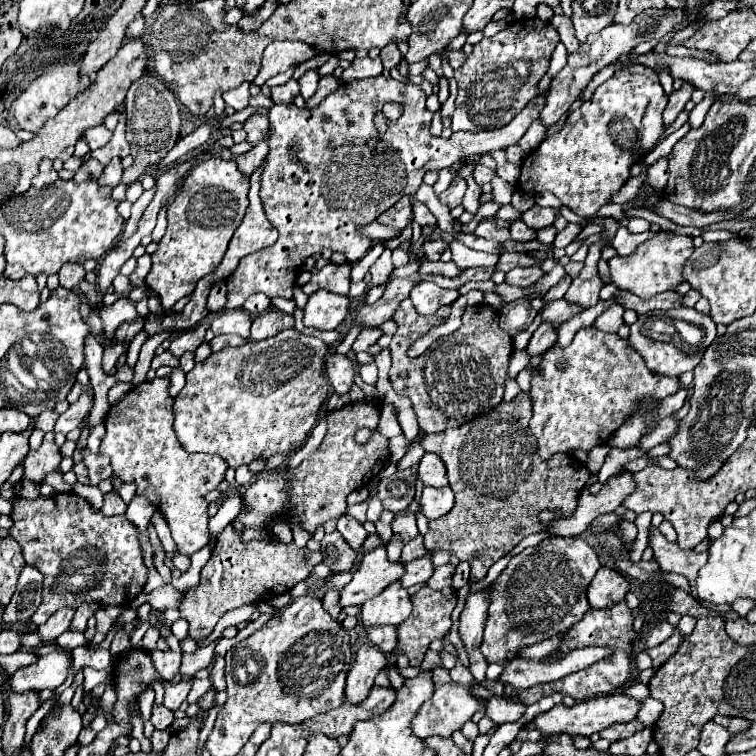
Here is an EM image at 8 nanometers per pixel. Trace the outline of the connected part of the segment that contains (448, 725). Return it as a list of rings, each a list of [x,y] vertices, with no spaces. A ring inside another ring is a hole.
[[[444,683],[438,687],[424,703],[416,717],[412,719],[412,731],[416,737],[424,739],[430,735],[450,737],[456,729],[462,729],[462,725],[478,711],[484,709],[486,703],[472,695],[472,689],[478,685],[464,685],[464,683]]]

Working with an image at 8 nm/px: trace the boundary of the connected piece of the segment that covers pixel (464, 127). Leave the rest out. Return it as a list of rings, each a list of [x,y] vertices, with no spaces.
[[[530,17],[508,25],[490,39],[482,39],[472,47],[464,65],[454,71],[458,81],[456,111],[452,115],[452,131],[486,131],[508,125],[528,101],[536,97],[536,83],[550,67],[550,57],[558,43],[558,33],[548,21]]]

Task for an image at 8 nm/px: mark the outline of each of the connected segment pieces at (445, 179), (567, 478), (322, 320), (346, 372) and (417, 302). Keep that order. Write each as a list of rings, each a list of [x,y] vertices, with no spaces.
[[[448,167],[448,169],[440,169],[438,171],[438,181],[434,183],[434,193],[440,193],[440,191],[444,191],[448,185],[450,185],[450,181],[454,179],[454,171]]]
[[[518,393],[514,401],[510,401],[510,403],[500,403],[496,409],[488,411],[486,415],[482,415],[482,417],[474,419],[474,421],[464,423],[462,427],[446,429],[444,433],[426,433],[426,435],[420,435],[420,437],[418,437],[420,445],[424,447],[424,451],[432,451],[432,453],[436,453],[436,455],[444,461],[444,465],[446,465],[446,469],[448,469],[450,487],[454,489],[454,495],[456,495],[456,505],[452,507],[452,511],[448,511],[444,517],[440,517],[440,519],[436,519],[436,521],[430,521],[430,529],[428,529],[428,533],[424,535],[424,545],[426,545],[426,549],[452,549],[460,561],[470,563],[470,579],[472,579],[472,581],[484,579],[486,573],[488,573],[488,569],[490,569],[500,557],[504,557],[506,553],[510,553],[524,537],[528,537],[530,533],[540,533],[540,521],[536,521],[536,513],[544,511],[544,509],[560,509],[560,513],[568,513],[568,511],[576,509],[576,505],[578,505],[578,495],[580,495],[580,491],[584,489],[586,481],[590,479],[588,467],[586,467],[584,463],[580,463],[580,461],[578,461],[576,457],[572,457],[572,455],[557,453],[554,455],[554,461],[544,461],[544,459],[540,459],[540,455],[536,453],[536,439],[534,439],[534,437],[530,435],[530,431],[528,431],[528,421],[530,421],[530,417],[532,417],[532,401],[530,401],[530,397],[528,397],[526,393]]]
[[[320,289],[310,295],[304,307],[304,327],[332,331],[344,321],[346,313],[348,313],[348,297]]]
[[[330,353],[328,359],[326,359],[326,375],[328,375],[328,381],[330,381],[332,389],[338,395],[344,395],[354,385],[356,367],[354,367],[354,363],[348,355]]]
[[[430,281],[418,283],[410,293],[410,299],[420,315],[434,315],[440,307],[454,303],[458,297],[460,293],[456,289],[442,289]]]

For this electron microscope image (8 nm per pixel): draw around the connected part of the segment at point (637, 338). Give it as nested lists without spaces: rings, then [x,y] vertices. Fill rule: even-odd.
[[[688,307],[668,309],[668,311],[652,311],[652,313],[640,315],[638,321],[630,329],[632,329],[632,333],[630,333],[628,341],[646,359],[648,369],[654,371],[654,373],[664,373],[664,375],[674,375],[674,377],[678,377],[684,371],[692,371],[700,363],[704,349],[716,339],[716,323],[710,319],[710,315],[698,313],[696,309],[688,309]],[[676,319],[692,323],[692,325],[696,325],[704,331],[698,345],[690,345],[680,337],[680,333],[674,327]]]

